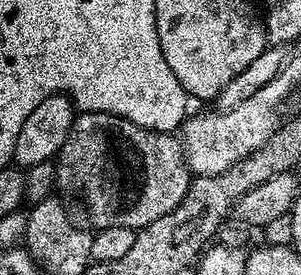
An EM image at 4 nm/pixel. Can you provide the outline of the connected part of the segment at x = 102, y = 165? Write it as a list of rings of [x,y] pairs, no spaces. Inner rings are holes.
[[[83,112],[75,119],[75,128],[65,145],[59,149],[57,157],[54,159],[55,164],[55,184],[61,191],[68,190],[69,193],[79,193],[83,197],[83,206],[87,209],[87,218],[92,222],[90,225],[96,231],[105,228],[129,228],[133,231],[140,231],[143,227],[153,224],[153,220],[161,220],[161,216],[165,216],[169,212],[173,212],[173,208],[177,208],[177,204],[181,204],[181,200],[185,200],[185,192],[191,187],[192,172],[190,166],[187,165],[187,158],[183,154],[183,143],[174,133],[162,134],[156,130],[146,130],[137,124],[133,124],[124,118],[118,118],[112,114],[92,114]]]

